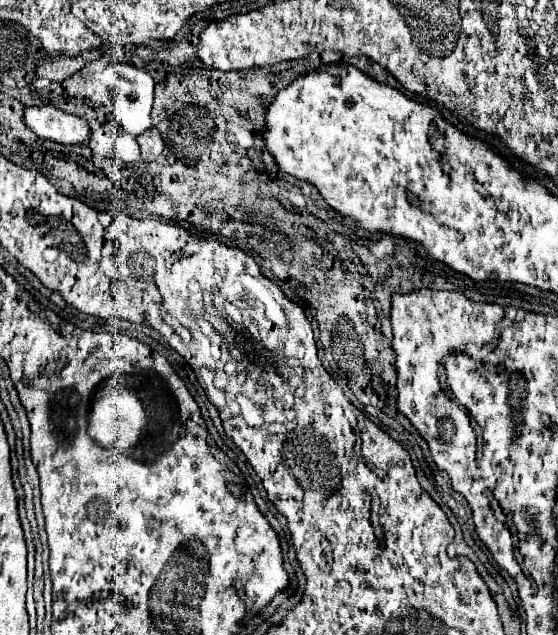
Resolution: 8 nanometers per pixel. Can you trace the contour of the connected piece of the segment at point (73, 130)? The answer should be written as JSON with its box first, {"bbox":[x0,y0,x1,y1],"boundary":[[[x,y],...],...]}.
{"bbox":[22,107,88,145],"boundary":[[[26,107],[22,115],[26,127],[40,139],[76,145],[88,139],[88,123],[76,115],[68,115],[56,107]]]}

